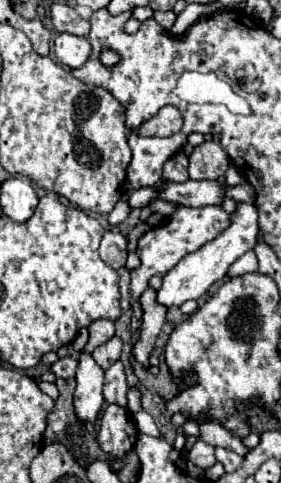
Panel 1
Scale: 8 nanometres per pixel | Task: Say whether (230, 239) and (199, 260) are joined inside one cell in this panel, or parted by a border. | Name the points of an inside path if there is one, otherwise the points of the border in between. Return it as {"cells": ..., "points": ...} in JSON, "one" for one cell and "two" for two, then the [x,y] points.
{"cells":"one","points":[[215,256]]}

